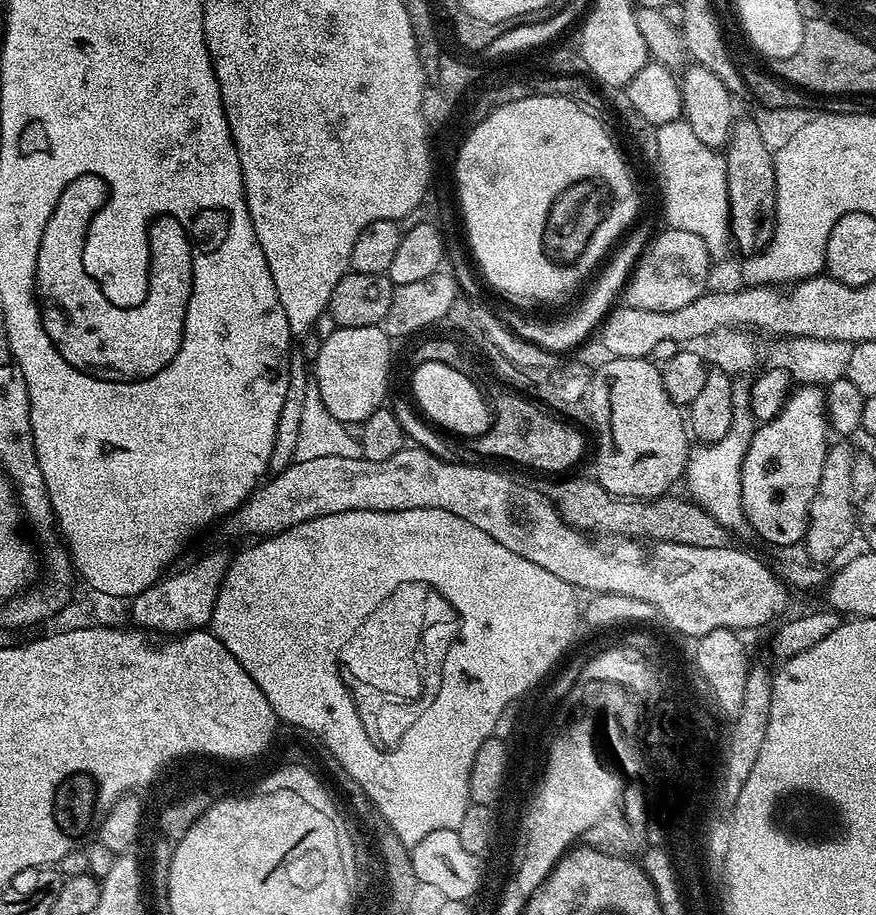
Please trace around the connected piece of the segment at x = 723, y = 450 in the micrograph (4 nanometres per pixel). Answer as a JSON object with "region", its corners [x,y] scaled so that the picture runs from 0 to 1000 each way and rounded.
{"region":[[[847,422],[837,423],[836,438],[838,439],[838,452],[836,464],[818,485],[805,485],[789,491],[783,513],[783,529],[790,537],[789,545],[800,555],[808,558],[824,575],[829,575],[832,583],[850,580],[852,569],[849,554],[847,553],[847,505],[852,501],[852,492],[858,482],[858,473],[863,471],[865,463],[858,457],[858,449],[854,443],[854,424]]]}

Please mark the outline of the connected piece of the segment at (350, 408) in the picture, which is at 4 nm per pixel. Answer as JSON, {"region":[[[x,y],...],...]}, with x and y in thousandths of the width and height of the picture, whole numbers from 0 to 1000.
{"region":[[[434,356],[384,358],[377,369],[365,373],[358,417],[368,439],[372,439],[372,448],[386,461],[410,466],[442,438],[438,436],[443,433],[443,410],[447,407],[446,375],[443,364]]]}

